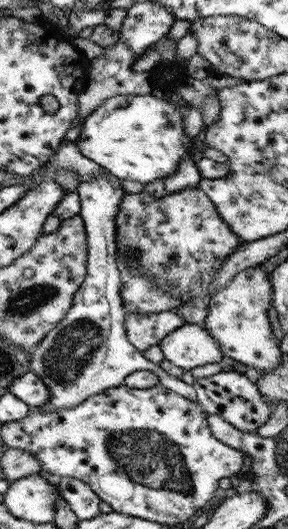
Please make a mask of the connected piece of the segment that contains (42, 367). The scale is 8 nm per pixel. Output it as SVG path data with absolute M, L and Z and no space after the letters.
M105 168L97 176L80 182L77 187L79 196L79 215L84 221L86 232L86 277L74 294L72 305L58 326L46 333L46 336L30 352L30 370L46 387L46 402L30 412L39 411L49 414L54 410L72 408L87 398L100 394L108 388L114 388L124 378L135 371L152 372L158 383L182 397L196 402L194 388L168 375L158 363L149 362L143 354L133 347L125 335L125 310L120 301L122 272L116 264L114 247L115 212L118 210L123 188L119 179L109 174Z

